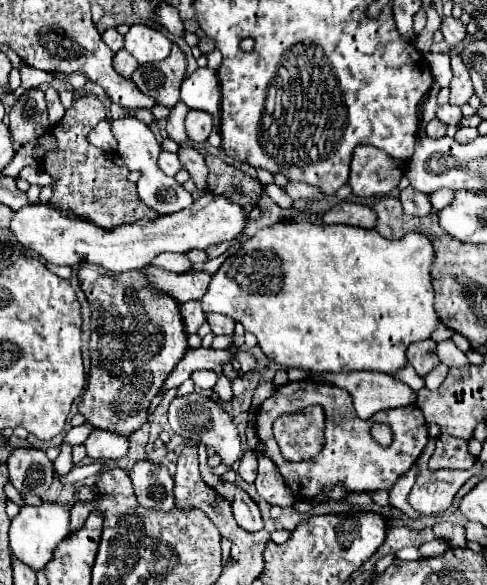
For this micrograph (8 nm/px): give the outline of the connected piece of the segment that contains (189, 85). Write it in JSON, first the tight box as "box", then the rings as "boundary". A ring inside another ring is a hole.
{"box":[182,68,220,126],"boundary":[[[198,68],[182,84],[182,102],[192,110],[202,110],[212,114],[214,126],[220,124],[220,84],[216,70]]]}

